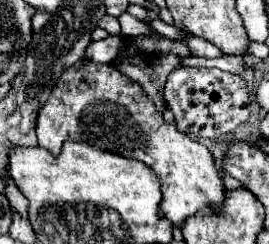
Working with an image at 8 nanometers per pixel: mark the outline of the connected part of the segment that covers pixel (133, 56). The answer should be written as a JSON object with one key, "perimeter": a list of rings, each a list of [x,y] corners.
{"perimeter":[[[140,36],[140,38],[128,38],[128,44],[126,44],[126,50],[118,56],[118,60],[114,62],[120,72],[124,72],[128,78],[136,80],[138,84],[142,84],[142,88],[152,96],[152,102],[164,110],[166,108],[166,102],[162,100],[162,86],[164,86],[164,80],[168,76],[168,72],[172,72],[174,68],[180,66],[180,60],[190,56],[188,48],[184,48],[184,44],[176,42],[176,40],[168,40],[164,36],[152,36],[152,38],[146,38],[146,36]]]}

